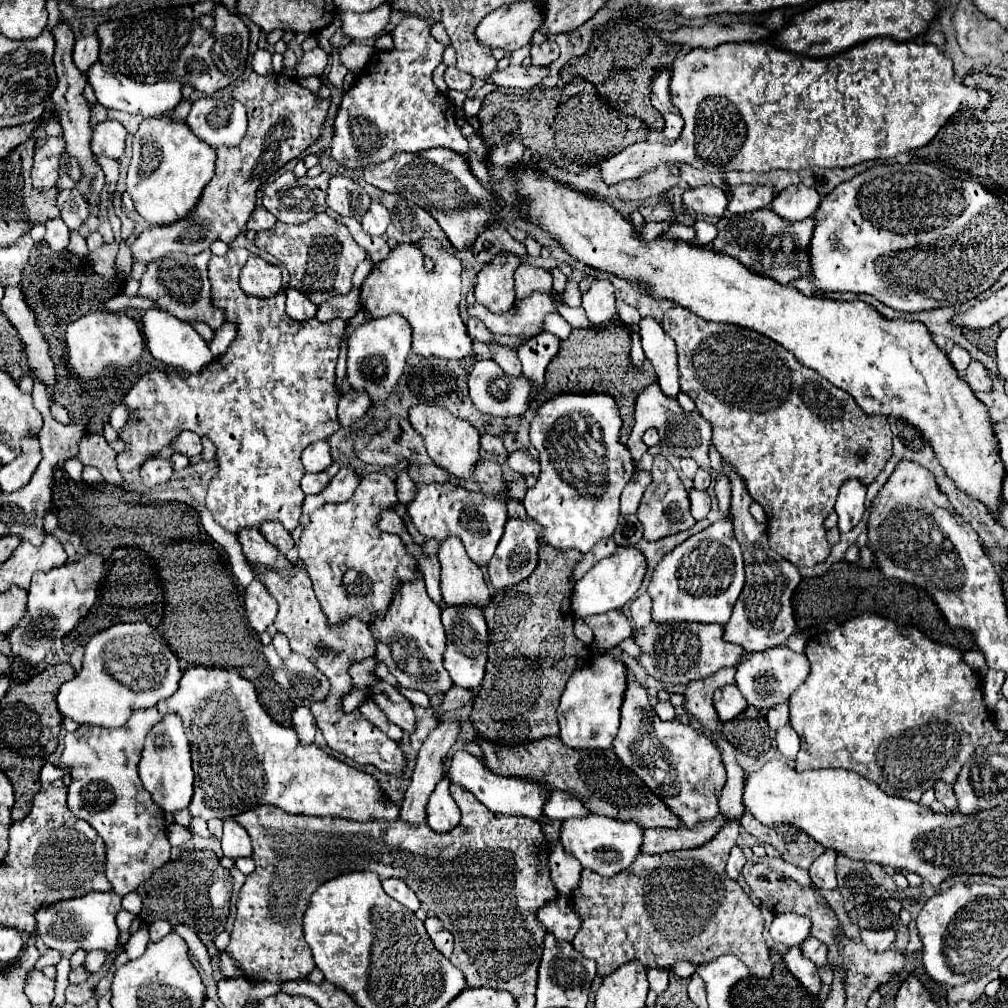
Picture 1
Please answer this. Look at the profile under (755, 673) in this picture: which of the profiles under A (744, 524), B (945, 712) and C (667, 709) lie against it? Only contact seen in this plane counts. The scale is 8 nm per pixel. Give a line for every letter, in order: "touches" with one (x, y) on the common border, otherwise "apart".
A: touches (764, 649)
B: touches (805, 680)
C: apart

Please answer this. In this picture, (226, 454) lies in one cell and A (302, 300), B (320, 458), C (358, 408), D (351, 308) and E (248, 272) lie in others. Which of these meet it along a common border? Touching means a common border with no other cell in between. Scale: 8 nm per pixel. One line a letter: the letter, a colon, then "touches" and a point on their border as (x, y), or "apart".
A: touches (291, 317)
B: touches (304, 449)
C: touches (336, 412)
D: touches (331, 319)
E: touches (246, 293)

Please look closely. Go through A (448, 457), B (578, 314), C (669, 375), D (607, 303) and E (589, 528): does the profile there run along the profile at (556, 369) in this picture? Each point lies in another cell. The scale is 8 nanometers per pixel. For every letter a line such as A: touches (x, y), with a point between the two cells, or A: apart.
A: apart
B: touches (585, 327)
C: touches (654, 369)
D: touches (605, 322)
E: touches (580, 394)

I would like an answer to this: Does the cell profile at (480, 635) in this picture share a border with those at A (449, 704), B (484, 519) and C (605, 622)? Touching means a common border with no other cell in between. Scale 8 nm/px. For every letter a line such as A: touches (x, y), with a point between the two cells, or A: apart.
A: touches (462, 686)
B: apart
C: apart

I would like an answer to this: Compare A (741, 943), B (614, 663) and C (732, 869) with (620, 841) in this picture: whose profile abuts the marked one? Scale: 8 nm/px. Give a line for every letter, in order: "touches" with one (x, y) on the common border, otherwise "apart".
A: touches (612, 875)
B: apart
C: apart

